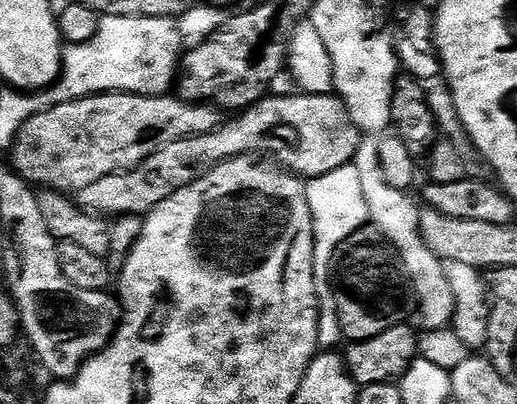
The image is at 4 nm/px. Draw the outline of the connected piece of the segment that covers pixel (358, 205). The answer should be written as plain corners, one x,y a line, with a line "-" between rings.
345,164
339,170
331,170
331,174
323,174
319,178
314,180
309,180
307,184
307,202
311,206
311,214
313,215
313,277
315,278
315,290
317,291
317,302
318,309
317,313
319,314
319,338
317,339
318,345
325,350
333,350
338,347
337,343
342,343
343,337
341,334
341,327
339,326
339,316
333,305
333,291
329,285
329,263
331,258
335,254
335,250
340,246
347,238
351,238
351,234
355,234
360,230
360,228
366,227
369,224
369,211
367,210
367,198
363,198
363,185
361,179
359,178
359,170
353,167
352,164

